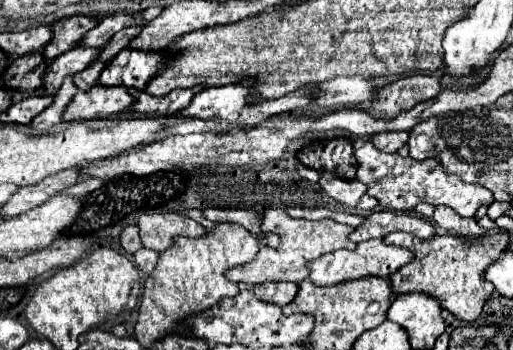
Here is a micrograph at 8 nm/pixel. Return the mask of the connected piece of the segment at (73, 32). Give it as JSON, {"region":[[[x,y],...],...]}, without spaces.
{"region":[[[69,16],[69,18],[57,20],[53,24],[53,38],[45,46],[43,56],[47,60],[53,60],[59,54],[71,50],[73,46],[77,46],[83,40],[83,36],[93,26],[97,26],[97,18],[93,18],[93,16]]]}

